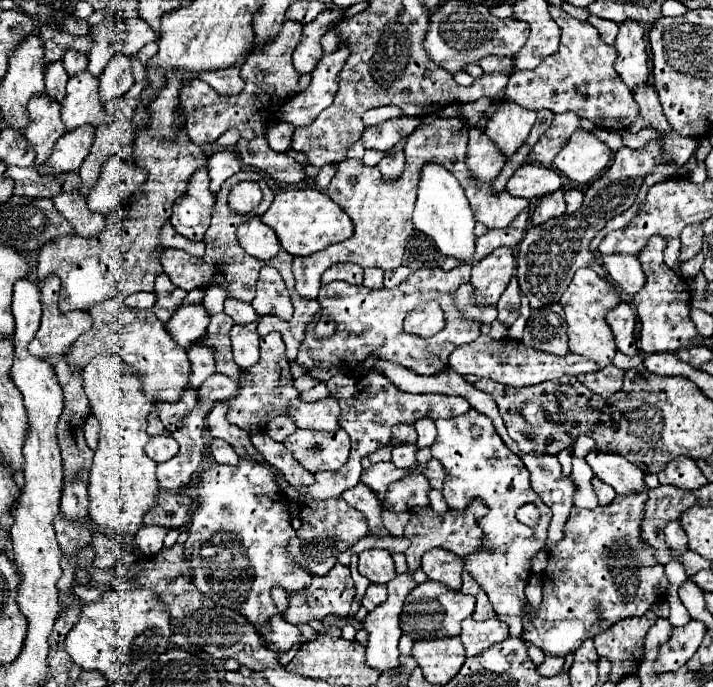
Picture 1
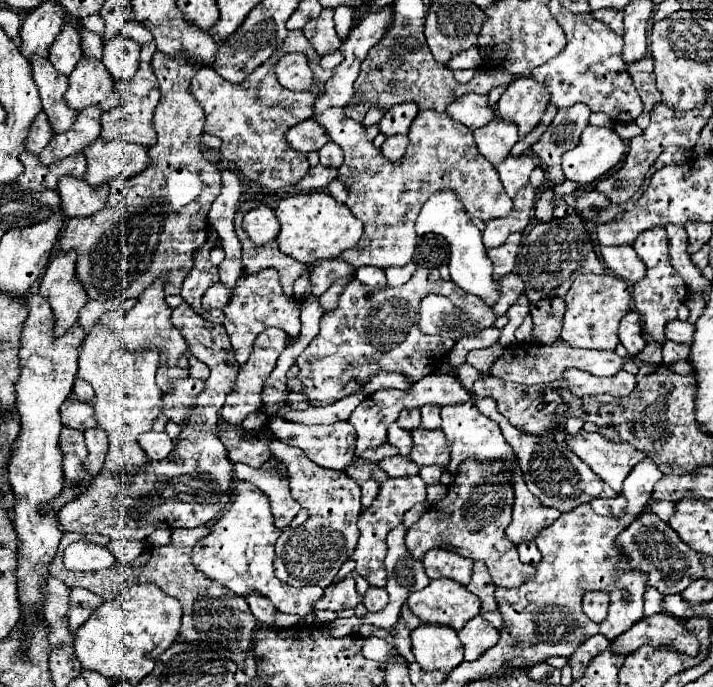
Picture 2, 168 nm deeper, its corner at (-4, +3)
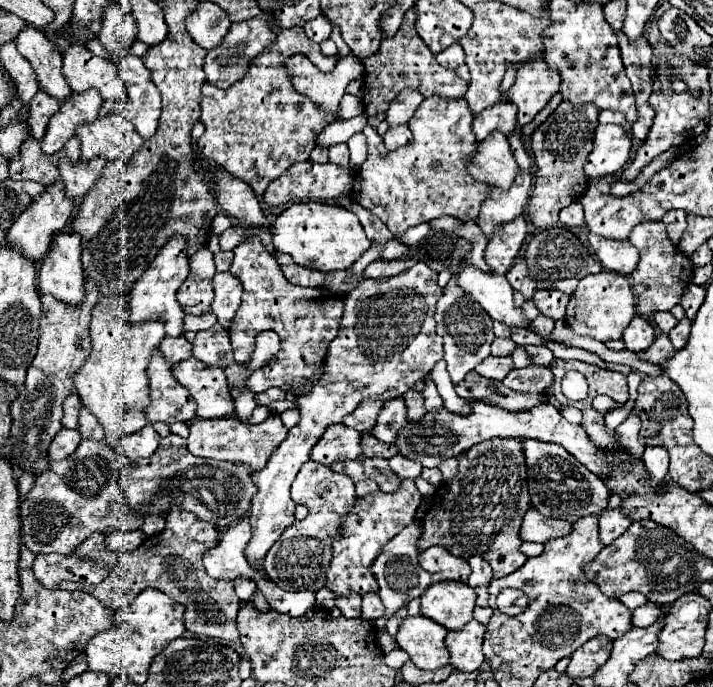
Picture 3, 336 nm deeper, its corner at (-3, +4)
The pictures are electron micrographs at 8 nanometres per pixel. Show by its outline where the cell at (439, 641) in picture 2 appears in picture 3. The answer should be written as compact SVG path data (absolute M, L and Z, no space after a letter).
M408 616L396 634L398 646L420 670L438 670L448 664L450 654L444 638L448 630L426 616Z

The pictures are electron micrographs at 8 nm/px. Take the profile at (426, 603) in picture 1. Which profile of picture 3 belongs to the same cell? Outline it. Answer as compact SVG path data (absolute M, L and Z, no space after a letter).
M464 582L432 584L420 600L422 614L446 630L460 630L472 620L472 608L476 606L476 594Z

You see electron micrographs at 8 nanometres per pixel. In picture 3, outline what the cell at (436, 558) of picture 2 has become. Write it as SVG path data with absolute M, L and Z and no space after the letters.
M432 546L424 552L420 552L418 562L426 572L430 572L432 582L442 582L442 580L462 580L462 582L466 582L466 578L470 576L468 562L460 556L450 554L442 546Z

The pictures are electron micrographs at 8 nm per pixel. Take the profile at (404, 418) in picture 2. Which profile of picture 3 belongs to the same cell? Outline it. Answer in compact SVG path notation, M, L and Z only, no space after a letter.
M410 388L410 390L404 394L404 400L406 400L406 408L408 408L408 420L410 420L410 422L418 422L418 420L426 414L424 400L422 400L420 392L416 392L414 388Z

